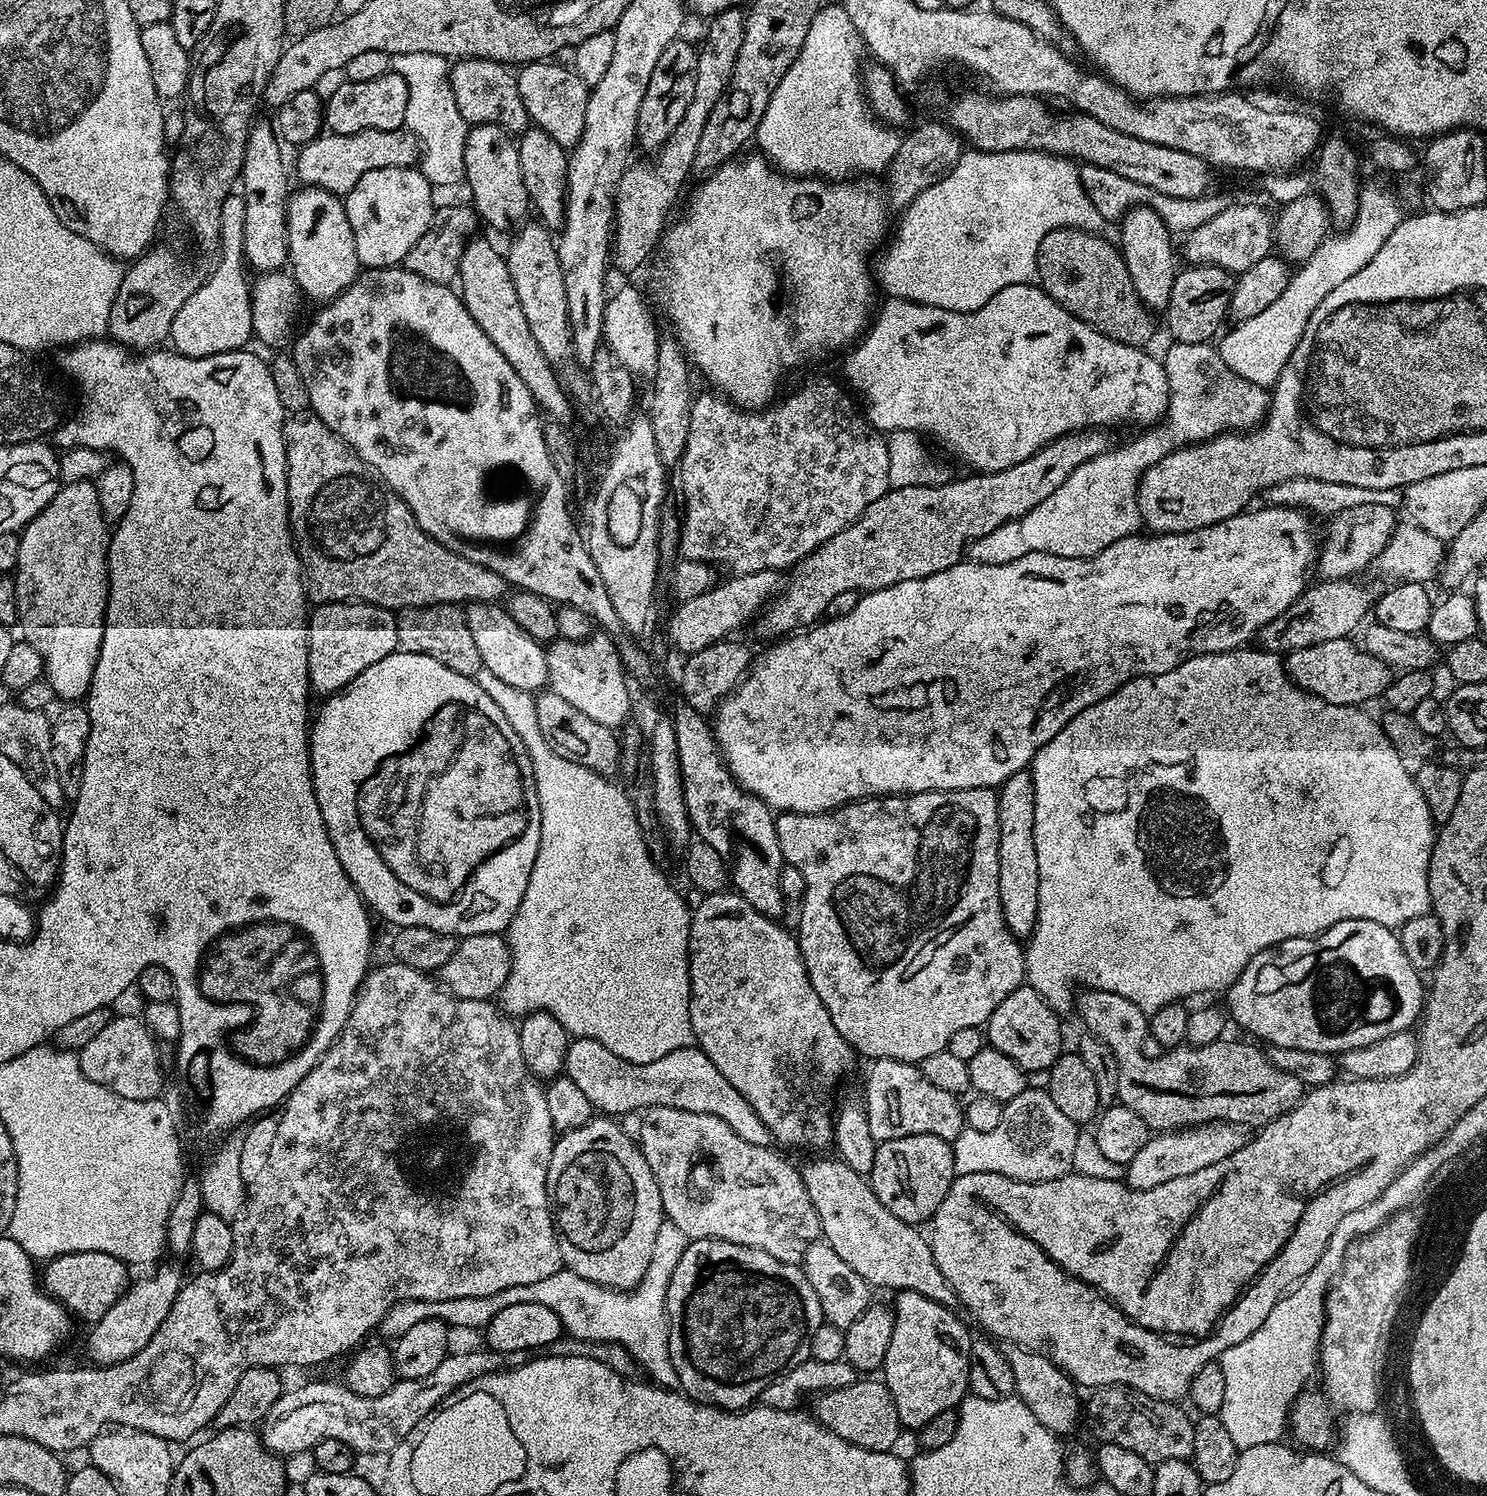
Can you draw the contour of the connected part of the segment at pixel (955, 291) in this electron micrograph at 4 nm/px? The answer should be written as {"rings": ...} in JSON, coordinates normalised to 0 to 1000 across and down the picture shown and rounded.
{"rings":[[[691,99],[682,100],[681,102],[660,102],[658,100],[651,100],[646,104],[645,108],[638,114],[631,122],[626,123],[615,135],[612,135],[607,140],[605,147],[605,153],[603,155],[603,160],[598,160],[596,165],[591,169],[588,176],[588,187],[597,195],[598,199],[604,201],[614,201],[623,205],[631,205],[633,207],[642,207],[642,209],[654,209],[671,194],[677,194],[677,191],[683,190],[693,190],[697,187],[697,173],[698,172],[698,164],[701,164],[701,159],[712,152],[728,152],[730,154],[738,154],[743,150],[743,147],[740,144],[738,138],[731,131],[728,122],[726,121],[726,113],[722,108],[714,104],[707,104],[705,102],[692,102]]]}

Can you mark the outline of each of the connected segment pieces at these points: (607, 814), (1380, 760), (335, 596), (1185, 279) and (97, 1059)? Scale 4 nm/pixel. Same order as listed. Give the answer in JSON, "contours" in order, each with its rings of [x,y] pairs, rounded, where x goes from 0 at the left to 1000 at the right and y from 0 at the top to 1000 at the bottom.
{"contours":[[[[325,446],[321,448],[319,453],[321,459],[327,461],[327,464],[338,475],[340,483],[346,487],[346,491],[351,493],[351,496],[355,502],[355,506],[359,515],[360,527],[362,528],[362,536],[363,537],[363,546],[364,547],[364,557],[362,566],[362,574],[359,574],[359,582],[356,582],[356,590],[354,590],[354,598],[351,598],[351,603],[346,611],[346,614],[341,619],[340,628],[344,639],[344,648],[337,659],[335,664],[335,671],[342,680],[352,680],[356,675],[369,676],[378,683],[383,693],[391,693],[405,697],[411,704],[422,710],[436,711],[440,708],[445,707],[451,703],[460,701],[466,697],[467,693],[464,686],[464,648],[463,648],[463,628],[464,627],[464,616],[465,611],[461,603],[459,598],[444,584],[443,578],[438,576],[438,570],[433,562],[434,554],[430,553],[428,546],[428,538],[426,533],[422,533],[418,527],[408,519],[403,519],[399,515],[391,512],[389,509],[383,508],[382,506],[375,504],[364,493],[364,488],[362,488],[362,475],[360,474],[360,467],[357,463],[348,461],[348,459],[342,459],[330,451],[330,448]]],[[[835,432],[835,432],[833,432],[833,433],[830,433],[830,434],[829,434],[829,435],[827,435],[827,436],[814,436],[814,436],[814,436],[814,437],[811,437],[811,438],[810,438],[810,439],[804,439],[804,439],[803,439],[803,440],[800,440],[800,441],[800,441],[800,441],[798,441],[798,442],[798,442],[798,443],[795,443],[795,443],[794,443],[794,444],[793,444],[793,445],[792,445],[792,445],[790,445],[790,448],[784,448],[784,451],[779,451],[779,451],[778,451],[778,452],[766,452],[766,453],[765,453],[765,453],[763,453],[763,454],[762,454],[762,455],[761,455],[761,455],[760,455],[760,456],[757,456],[757,457],[757,457],[757,457],[755,457],[755,458],[755,458],[755,459],[753,459],[753,460],[753,460],[753,461],[752,461],[752,461],[749,461],[749,462],[748,462],[748,463],[748,463],[748,463],[746,463],[746,465],[745,465],[745,467],[744,467],[744,468],[740,468],[740,469],[739,469],[739,469],[738,469],[738,470],[737,470],[737,471],[736,471],[736,471],[736,471],[736,472],[730,472],[730,475],[728,475],[728,475],[727,475],[727,476],[726,476],[726,477],[725,477],[725,477],[724,477],[724,478],[724,478],[724,479],[723,479],[723,479],[722,479],[722,480],[720,480],[720,483],[719,483],[719,483],[718,483],[718,485],[717,485],[717,485],[716,485],[716,486],[716,486],[716,487],[715,487],[715,487],[714,487],[714,488],[711,488],[711,491],[709,491],[709,493],[706,493],[706,496],[703,496],[703,499],[701,499],[701,499],[700,499],[700,500],[699,500],[699,501],[698,501],[698,502],[697,502],[697,505],[696,505],[696,506],[695,506],[695,507],[695,507],[695,508],[694,508],[694,509],[693,509],[693,511],[693,511],[693,515],[693,515],[693,517],[694,517],[694,522],[695,522],[695,523],[695,523],[695,568],[698,568],[698,590],[699,590],[699,590],[699,590],[699,592],[699,592],[699,592],[698,592],[698,614],[697,614],[697,614],[697,614],[697,620],[696,620],[696,621],[695,621],[695,622],[695,622],[695,623],[694,623],[694,624],[693,624],[693,626],[693,626],[693,628],[692,628],[692,628],[691,628],[691,629],[691,629],[691,631],[690,631],[690,636],[689,636],[689,638],[689,638],[689,649],[689,649],[689,650],[690,650],[690,658],[691,658],[691,660],[693,660],[693,660],[695,660],[695,661],[695,661],[695,662],[696,662],[696,663],[697,663],[697,664],[698,664],[698,664],[699,664],[699,666],[699,666],[699,666],[700,666],[700,667],[701,667],[701,668],[703,668],[703,670],[703,670],[703,670],[704,670],[704,671],[707,671],[707,672],[707,672],[707,674],[709,674],[709,675],[709,675],[709,676],[710,676],[710,677],[711,677],[711,678],[716,678],[716,677],[716,677],[716,676],[719,676],[719,677],[720,677],[720,676],[721,676],[721,676],[722,676],[722,674],[722,674],[722,662],[722,662],[722,663],[721,663],[721,660],[722,660],[722,659],[723,659],[723,658],[729,658],[729,658],[726,658],[726,659],[728,659],[728,660],[729,660],[729,660],[730,660],[730,661],[732,661],[732,662],[735,662],[735,661],[736,661],[736,660],[744,660],[744,661],[745,661],[745,663],[746,663],[746,664],[746,664],[746,664],[752,664],[752,665],[753,665],[753,666],[754,666],[754,666],[755,666],[755,667],[757,667],[757,668],[758,668],[758,668],[759,668],[759,670],[760,670],[760,670],[761,670],[761,673],[762,673],[762,674],[764,674],[764,675],[766,675],[766,676],[767,676],[767,674],[767,674],[767,675],[768,675],[768,676],[769,676],[769,676],[770,676],[770,678],[774,678],[774,677],[775,677],[775,676],[777,676],[777,676],[779,676],[779,675],[779,675],[779,674],[780,674],[780,673],[783,673],[783,672],[784,672],[784,672],[785,672],[785,671],[788,671],[788,670],[790,670],[790,670],[791,670],[791,669],[793,669],[793,670],[794,670],[794,669],[796,669],[796,668],[796,668],[796,668],[797,668],[797,667],[796,667],[796,666],[796,666],[796,666],[802,666],[802,665],[803,665],[803,664],[804,664],[804,663],[818,663],[818,662],[819,662],[819,662],[820,662],[820,660],[820,660],[820,662],[821,662],[821,662],[825,662],[825,660],[826,660],[826,660],[827,660],[827,658],[829,658],[829,657],[830,657],[830,656],[831,656],[831,655],[832,655],[832,654],[833,654],[833,654],[833,654],[833,653],[834,653],[834,652],[835,652],[835,651],[835,651],[835,648],[838,648],[838,646],[839,646],[839,645],[839,645],[839,644],[841,644],[841,643],[841,643],[841,642],[842,642],[842,642],[843,642],[843,640],[844,640],[844,640],[845,640],[845,639],[845,639],[845,638],[846,638],[846,638],[849,638],[849,635],[851,635],[851,634],[852,634],[852,634],[856,634],[856,632],[857,632],[857,632],[857,632],[857,631],[861,631],[861,630],[862,630],[862,630],[865,630],[865,629],[866,629],[866,628],[867,628],[867,628],[868,628],[868,627],[873,627],[873,626],[874,626],[874,626],[886,626],[886,624],[887,624],[887,623],[890,623],[890,622],[891,622],[891,622],[892,622],[892,621],[892,621],[892,620],[894,620],[894,620],[894,620],[894,619],[897,619],[897,618],[898,618],[898,618],[899,618],[899,617],[900,617],[900,616],[905,616],[905,616],[906,616],[906,615],[921,615],[921,616],[921,616],[921,616],[927,616],[927,617],[927,617],[927,618],[929,618],[929,618],[929,618],[929,619],[932,619],[932,620],[933,620],[933,620],[935,620],[935,621],[937,621],[937,622],[941,622],[941,620],[942,620],[942,620],[943,620],[943,618],[944,618],[944,618],[945,618],[945,617],[946,617],[946,616],[947,616],[947,616],[948,616],[948,615],[948,615],[948,614],[954,614],[954,613],[954,613],[954,612],[956,612],[956,612],[958,612],[958,610],[960,610],[960,610],[960,610],[960,609],[961,609],[961,607],[962,607],[962,605],[962,605],[962,604],[963,604],[963,601],[962,601],[962,600],[962,600],[962,595],[961,595],[961,594],[960,594],[960,580],[961,580],[961,579],[962,579],[962,571],[962,571],[962,570],[963,570],[963,566],[964,566],[964,566],[964,566],[964,563],[965,563],[965,562],[966,562],[966,557],[966,557],[966,555],[967,555],[967,551],[966,551],[966,550],[966,550],[966,549],[965,549],[965,548],[964,548],[964,547],[963,547],[963,545],[962,545],[962,544],[962,544],[962,539],[959,539],[959,533],[956,533],[956,528],[954,528],[954,525],[953,525],[953,525],[952,525],[952,519],[952,519],[952,518],[950,518],[950,517],[950,517],[950,516],[949,516],[949,515],[948,515],[948,513],[948,513],[948,516],[947,516],[947,513],[946,513],[946,512],[946,512],[946,511],[944,511],[944,511],[946,511],[946,510],[946,510],[946,508],[945,508],[945,506],[944,506],[944,505],[942,505],[942,505],[941,505],[941,503],[941,503],[941,502],[940,502],[940,501],[937,501],[937,499],[937,499],[937,498],[936,498],[936,497],[935,497],[935,496],[935,496],[935,493],[932,493],[932,491],[931,491],[931,490],[931,490],[931,489],[930,489],[930,488],[929,488],[929,487],[928,487],[928,485],[927,485],[927,483],[927,483],[927,481],[926,481],[926,479],[925,479],[925,479],[925,479],[925,478],[924,478],[924,479],[923,479],[923,479],[923,479],[923,479],[919,479],[919,477],[919,477],[919,477],[917,477],[917,475],[918,475],[918,474],[917,474],[917,473],[917,473],[917,473],[915,473],[915,472],[902,472],[902,471],[902,471],[902,471],[895,471],[895,470],[894,470],[894,469],[892,469],[892,469],[891,469],[891,468],[890,468],[890,467],[889,467],[889,467],[886,467],[886,466],[886,466],[886,465],[884,465],[884,465],[884,465],[884,464],[881,464],[881,463],[880,463],[880,463],[877,463],[877,462],[876,462],[876,461],[875,461],[875,461],[874,461],[874,460],[872,460],[872,459],[872,459],[872,457],[870,457],[870,455],[869,455],[869,455],[868,455],[868,453],[867,453],[867,452],[866,452],[866,448],[866,448],[866,446],[865,446],[865,444],[864,444],[864,442],[863,442],[863,441],[863,441],[863,441],[861,441],[861,439],[861,439],[861,439],[860,439],[860,438],[859,438],[859,436],[857,436],[857,436],[853,436],[853,435],[849,435],[849,434],[848,434],[848,434],[847,434],[847,433],[847,433],[847,432],[845,432],[845,432]]],[[[211,277],[206,277],[199,278],[197,281],[196,279],[192,283],[191,300],[192,301],[192,311],[194,312],[194,351],[196,352],[196,360],[199,365],[199,370],[202,371],[202,381],[204,386],[204,395],[206,400],[210,404],[244,402],[245,404],[254,404],[255,406],[271,408],[272,406],[286,406],[293,404],[305,404],[307,405],[319,403],[330,404],[340,400],[340,395],[339,396],[339,393],[340,394],[340,389],[338,386],[338,384],[332,384],[332,381],[330,381],[327,378],[321,378],[321,376],[316,376],[316,373],[311,373],[311,370],[303,369],[300,365],[297,365],[292,360],[289,360],[286,357],[286,354],[284,354],[284,352],[281,352],[276,338],[273,338],[273,336],[270,336],[270,333],[268,333],[268,330],[265,330],[265,328],[262,326],[251,316],[250,312],[246,309],[243,309],[243,306],[241,306],[239,301],[232,294],[227,293],[227,290],[225,290],[225,287],[222,287],[222,285],[219,285]]],[[[816,176],[794,178],[790,186],[790,194],[787,194],[787,202],[784,207],[787,227],[790,229],[813,229],[816,227],[814,225],[817,225],[821,221],[820,216],[823,211],[824,214],[826,211],[831,191],[829,182]]],[[[76,678],[73,685],[66,689],[63,695],[53,701],[55,718],[58,718],[61,723],[66,723],[66,726],[71,726],[77,729],[77,731],[82,731],[82,734],[104,735],[110,727],[110,717],[108,715],[108,703],[105,700],[105,693],[93,678]]]]}

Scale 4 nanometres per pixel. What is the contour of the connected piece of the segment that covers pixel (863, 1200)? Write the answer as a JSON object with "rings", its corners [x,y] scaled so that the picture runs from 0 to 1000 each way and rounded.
{"rings":[[[550,774],[541,779],[539,778],[538,781],[540,791],[542,793],[543,797],[545,798],[545,802],[547,804],[548,810],[551,814],[552,826],[555,831],[562,836],[571,844],[572,848],[578,852],[586,860],[594,860],[600,861],[599,863],[601,864],[616,864],[632,872],[642,875],[645,872],[643,864],[633,854],[633,850],[628,842],[627,832],[622,826],[621,828],[615,819],[602,814],[601,811],[590,803],[586,791],[580,785],[576,784],[566,775],[560,775]]]}

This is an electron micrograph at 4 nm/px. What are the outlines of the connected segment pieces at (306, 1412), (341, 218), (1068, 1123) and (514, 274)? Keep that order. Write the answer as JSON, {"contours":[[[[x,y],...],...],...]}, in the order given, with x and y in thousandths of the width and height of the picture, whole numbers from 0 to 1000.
{"contours":[[[[322,900],[318,904],[302,903],[300,908],[290,918],[284,921],[267,922],[260,932],[254,934],[243,934],[234,928],[233,925],[223,922],[210,922],[200,928],[191,929],[182,940],[176,950],[178,966],[189,975],[206,971],[219,961],[227,961],[233,964],[237,971],[258,971],[262,972],[272,963],[273,959],[291,944],[305,929],[324,921],[327,918],[338,917],[355,911],[356,905],[354,902],[332,904]]],[[[202,124],[194,130],[192,136],[192,154],[194,154],[194,176],[195,184],[199,187],[202,196],[213,202],[225,200],[228,195],[232,195],[243,181],[241,167],[238,164],[238,154],[235,154],[235,146],[233,146],[231,134],[229,132],[216,126]]],[[[692,726],[689,730],[685,731],[685,734],[675,738],[674,750],[671,750],[669,755],[658,757],[649,753],[648,756],[644,758],[644,761],[640,763],[643,785],[665,783],[666,785],[674,785],[677,787],[689,789],[693,791],[697,791],[701,789],[711,789],[722,783],[721,777],[724,775],[724,757],[725,757],[724,751],[720,747],[717,747],[717,745],[714,745],[711,739],[709,739],[701,727]]],[[[352,148],[349,150],[347,158],[344,160],[342,168],[340,166],[340,173],[343,186],[346,189],[346,194],[348,196],[348,202],[351,205],[351,210],[354,210],[354,215],[356,215],[356,223],[359,223],[359,229],[367,237],[367,239],[373,245],[377,245],[381,241],[385,240],[385,225],[383,213],[381,211],[381,190],[379,189],[378,178],[376,176],[376,167],[372,156],[362,148],[355,150]]]]}

